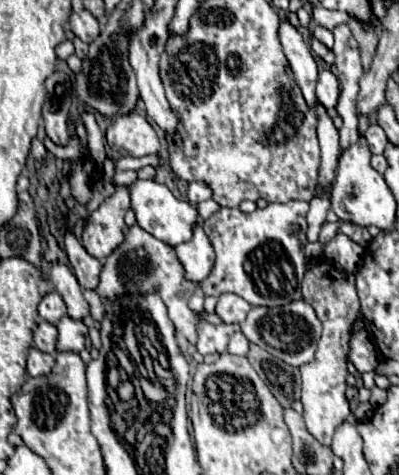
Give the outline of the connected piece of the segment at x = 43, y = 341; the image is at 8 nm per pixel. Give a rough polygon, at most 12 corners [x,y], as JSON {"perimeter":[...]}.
{"perimeter":[[41,321],[35,329],[35,347],[55,355],[57,329]]}

